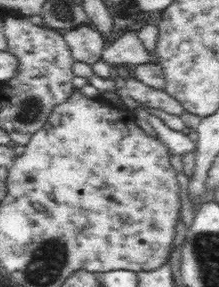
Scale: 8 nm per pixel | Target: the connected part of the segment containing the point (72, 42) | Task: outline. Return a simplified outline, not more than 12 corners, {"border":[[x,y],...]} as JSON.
{"border":[[81,25],[61,34],[76,61],[100,59],[107,39]]}

